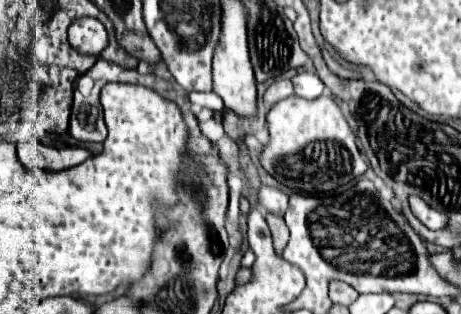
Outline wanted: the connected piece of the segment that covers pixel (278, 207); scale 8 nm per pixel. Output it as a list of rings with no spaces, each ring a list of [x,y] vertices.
[[[262,186],[258,192],[258,202],[272,214],[284,216],[286,208],[288,208],[288,196],[278,190],[278,188],[270,188],[270,186]]]

